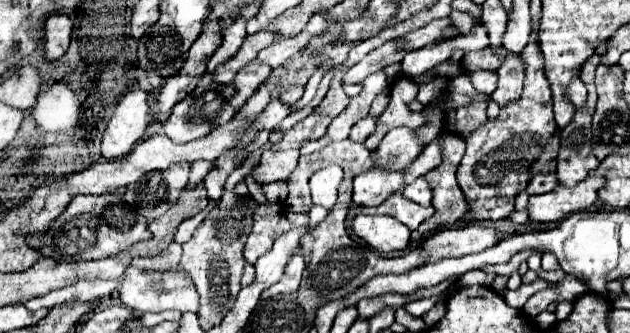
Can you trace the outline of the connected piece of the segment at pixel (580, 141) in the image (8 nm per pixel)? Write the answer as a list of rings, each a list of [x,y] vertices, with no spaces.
[[[592,56],[590,60],[586,60],[586,64],[582,66],[582,72],[580,72],[580,78],[582,82],[586,84],[588,90],[588,98],[586,102],[586,108],[580,108],[574,116],[574,120],[562,128],[562,144],[560,144],[560,156],[558,156],[558,170],[556,170],[556,176],[558,176],[558,182],[562,186],[576,186],[578,182],[582,182],[588,172],[596,170],[598,168],[598,160],[596,156],[592,156],[592,132],[590,132],[590,124],[592,124],[592,114],[594,114],[594,108],[596,108],[596,87],[595,87],[595,72],[596,66],[600,64],[600,56]]]

